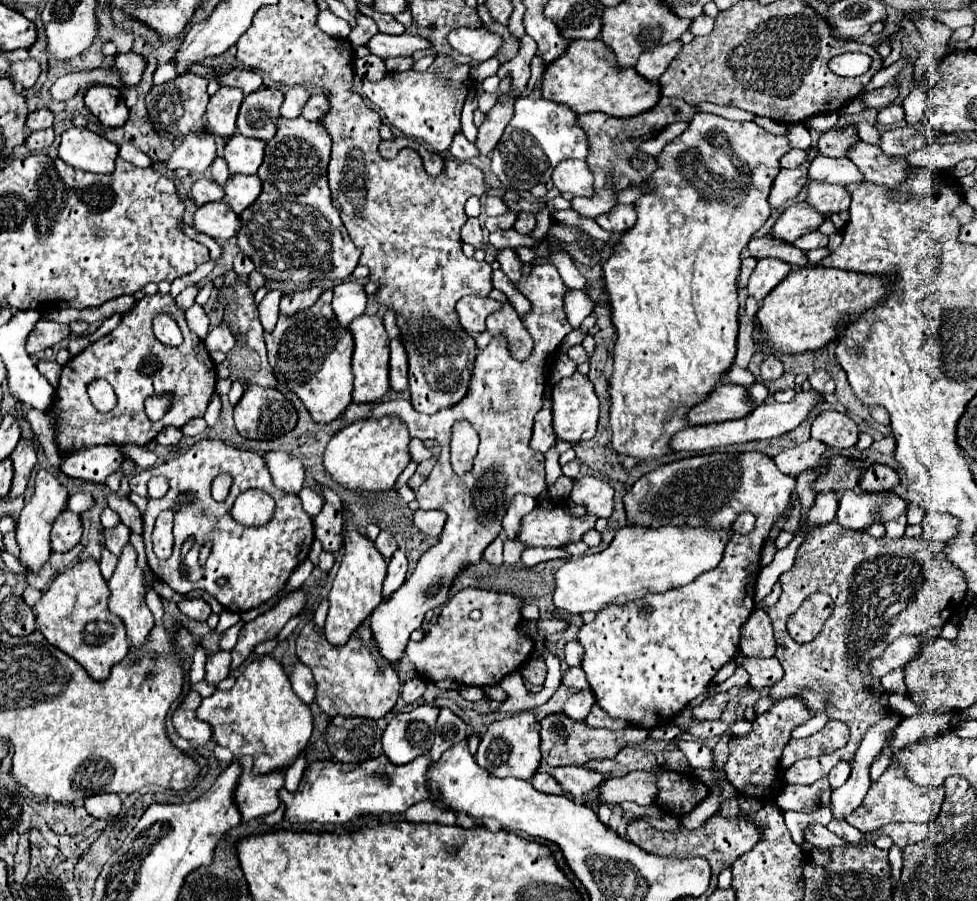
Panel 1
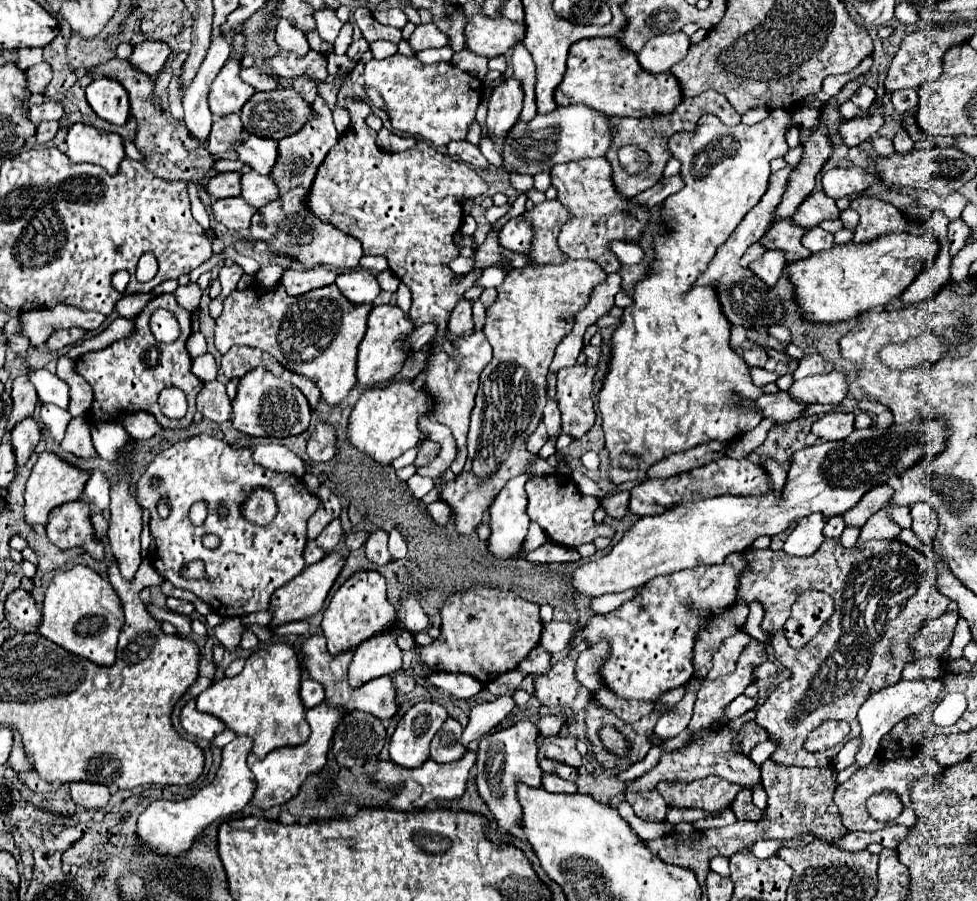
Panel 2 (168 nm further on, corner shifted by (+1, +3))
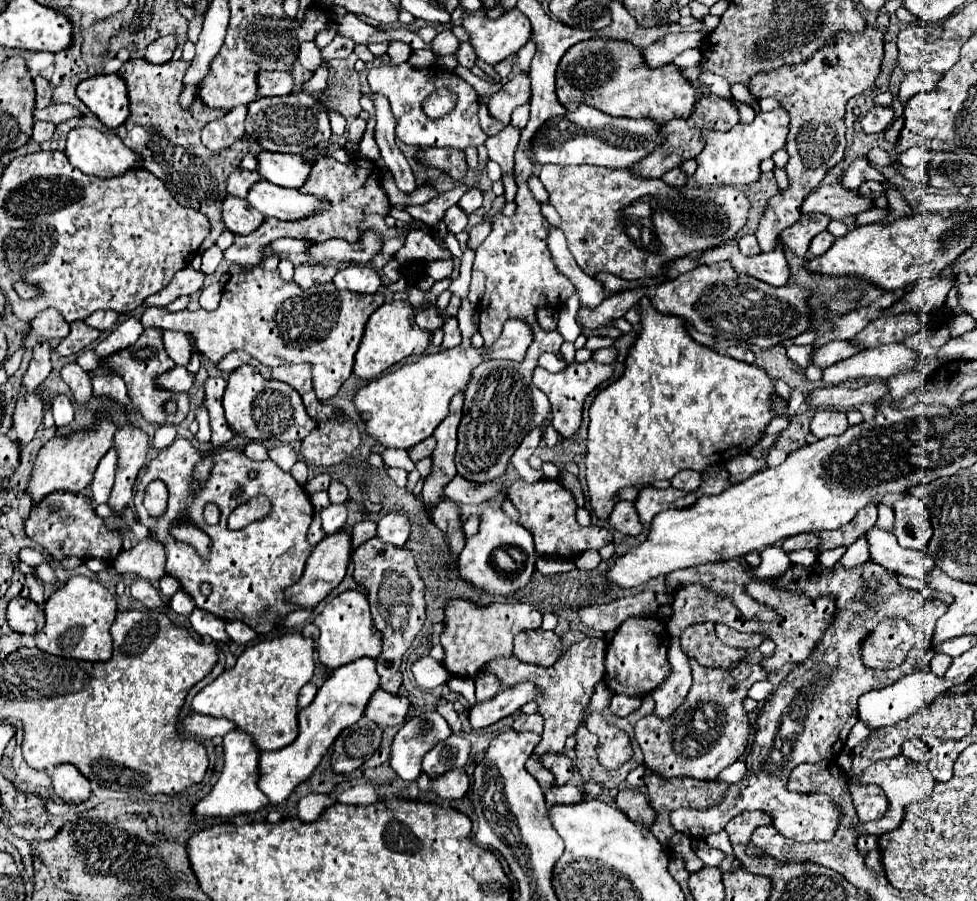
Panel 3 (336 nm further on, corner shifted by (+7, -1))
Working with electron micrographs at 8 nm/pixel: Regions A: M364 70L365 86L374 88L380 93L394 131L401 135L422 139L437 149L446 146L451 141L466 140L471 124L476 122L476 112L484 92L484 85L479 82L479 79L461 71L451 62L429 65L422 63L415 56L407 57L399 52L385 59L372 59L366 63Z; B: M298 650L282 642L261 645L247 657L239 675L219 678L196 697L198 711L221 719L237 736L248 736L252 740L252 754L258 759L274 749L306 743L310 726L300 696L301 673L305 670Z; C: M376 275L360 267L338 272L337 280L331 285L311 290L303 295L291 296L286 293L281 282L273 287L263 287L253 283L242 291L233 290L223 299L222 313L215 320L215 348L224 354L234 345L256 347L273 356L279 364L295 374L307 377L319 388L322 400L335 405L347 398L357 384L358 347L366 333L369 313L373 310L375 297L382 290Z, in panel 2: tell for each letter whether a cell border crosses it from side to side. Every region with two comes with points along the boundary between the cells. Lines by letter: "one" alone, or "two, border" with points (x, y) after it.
A: one
B: one
C: two, border (335, 283), (340, 292), (354, 304), (358, 305), (363, 302), (370, 302), (372, 304)

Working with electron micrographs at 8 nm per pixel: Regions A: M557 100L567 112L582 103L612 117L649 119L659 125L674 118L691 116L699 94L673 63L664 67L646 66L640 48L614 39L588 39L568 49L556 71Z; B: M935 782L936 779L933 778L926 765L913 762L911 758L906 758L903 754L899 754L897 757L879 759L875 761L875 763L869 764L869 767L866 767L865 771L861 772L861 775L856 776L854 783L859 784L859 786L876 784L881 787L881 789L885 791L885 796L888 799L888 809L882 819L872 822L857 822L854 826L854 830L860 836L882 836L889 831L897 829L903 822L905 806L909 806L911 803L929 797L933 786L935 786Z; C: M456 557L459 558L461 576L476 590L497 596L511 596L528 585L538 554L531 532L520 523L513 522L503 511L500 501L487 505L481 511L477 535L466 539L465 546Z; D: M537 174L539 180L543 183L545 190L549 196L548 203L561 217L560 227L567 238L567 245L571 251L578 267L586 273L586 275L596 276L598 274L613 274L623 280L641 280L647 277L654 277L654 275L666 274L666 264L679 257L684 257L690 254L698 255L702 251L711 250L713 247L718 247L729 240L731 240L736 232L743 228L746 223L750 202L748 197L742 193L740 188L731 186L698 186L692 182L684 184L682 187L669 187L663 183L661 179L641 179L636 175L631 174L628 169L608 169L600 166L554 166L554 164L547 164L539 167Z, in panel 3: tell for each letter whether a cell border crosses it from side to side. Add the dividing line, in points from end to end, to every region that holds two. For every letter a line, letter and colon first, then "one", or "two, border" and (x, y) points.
A: one
B: one
C: one
D: one

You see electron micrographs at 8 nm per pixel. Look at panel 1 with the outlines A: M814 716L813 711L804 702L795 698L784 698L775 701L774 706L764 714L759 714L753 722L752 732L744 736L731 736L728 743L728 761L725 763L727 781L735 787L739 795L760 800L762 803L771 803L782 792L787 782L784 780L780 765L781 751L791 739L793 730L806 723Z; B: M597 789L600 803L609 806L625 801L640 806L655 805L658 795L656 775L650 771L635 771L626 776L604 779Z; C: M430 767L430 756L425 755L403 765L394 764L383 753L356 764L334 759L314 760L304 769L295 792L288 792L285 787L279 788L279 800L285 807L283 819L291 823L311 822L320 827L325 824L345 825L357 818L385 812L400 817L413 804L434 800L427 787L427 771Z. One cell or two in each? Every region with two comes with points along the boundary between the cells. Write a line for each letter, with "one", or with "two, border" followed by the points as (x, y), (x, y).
A: one
B: one
C: one

